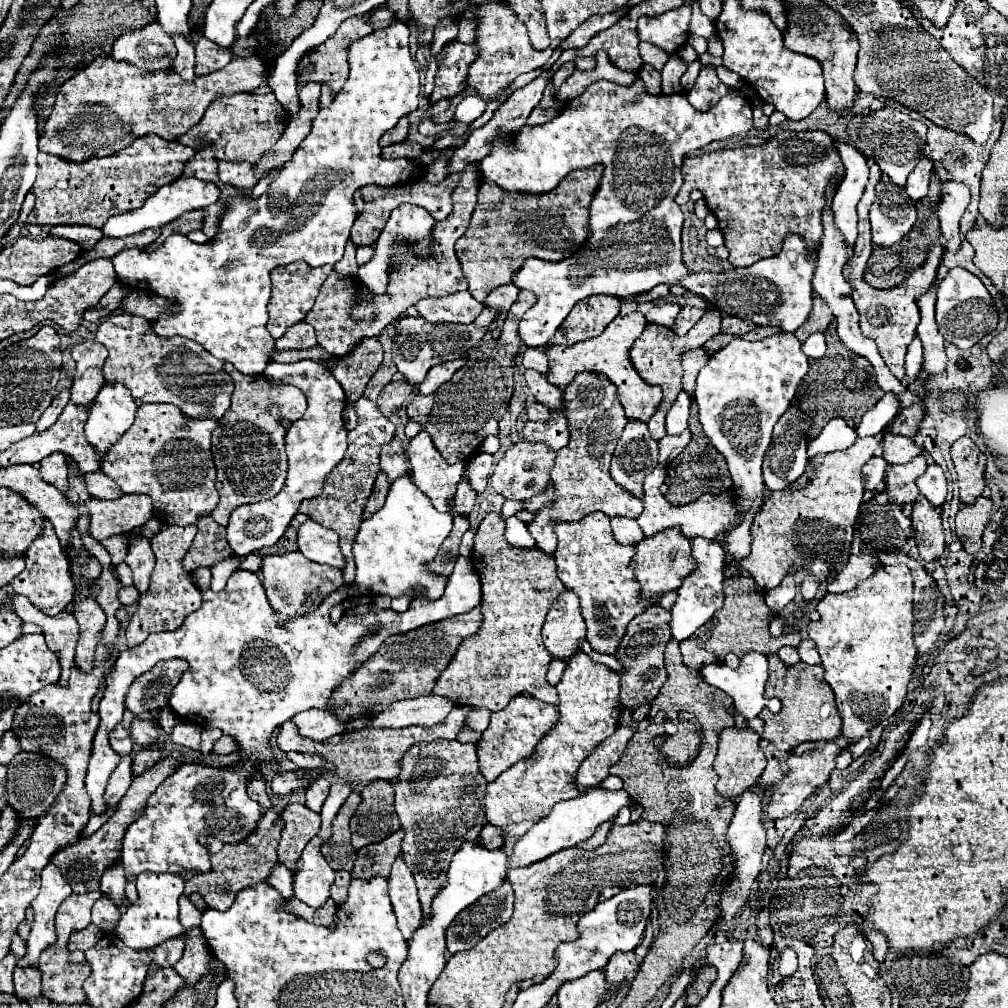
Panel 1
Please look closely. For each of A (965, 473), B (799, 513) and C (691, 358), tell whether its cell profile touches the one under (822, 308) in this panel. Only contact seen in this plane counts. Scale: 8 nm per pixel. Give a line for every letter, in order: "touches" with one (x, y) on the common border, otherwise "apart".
A: apart
B: apart
C: apart

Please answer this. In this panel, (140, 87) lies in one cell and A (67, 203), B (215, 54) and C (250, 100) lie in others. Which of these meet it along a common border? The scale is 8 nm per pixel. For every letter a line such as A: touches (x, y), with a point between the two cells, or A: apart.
A: touches (144, 135)
B: touches (216, 70)
C: touches (210, 106)

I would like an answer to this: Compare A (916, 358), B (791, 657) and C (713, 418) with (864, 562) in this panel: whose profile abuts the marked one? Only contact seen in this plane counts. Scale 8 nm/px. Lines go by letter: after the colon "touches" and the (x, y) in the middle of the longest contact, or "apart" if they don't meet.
A: apart
B: apart
C: apart

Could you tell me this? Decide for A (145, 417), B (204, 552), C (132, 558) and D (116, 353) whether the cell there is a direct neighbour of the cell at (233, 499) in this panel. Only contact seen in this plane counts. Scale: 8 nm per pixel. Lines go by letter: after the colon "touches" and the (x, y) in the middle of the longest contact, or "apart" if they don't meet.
A: touches (215, 468)
B: touches (216, 521)
C: apart
D: touches (231, 391)

